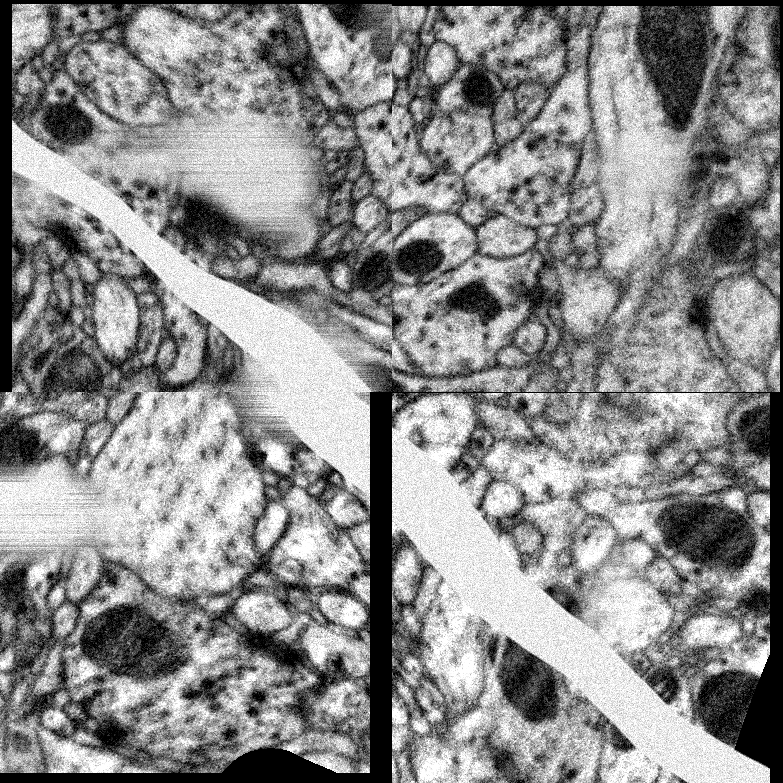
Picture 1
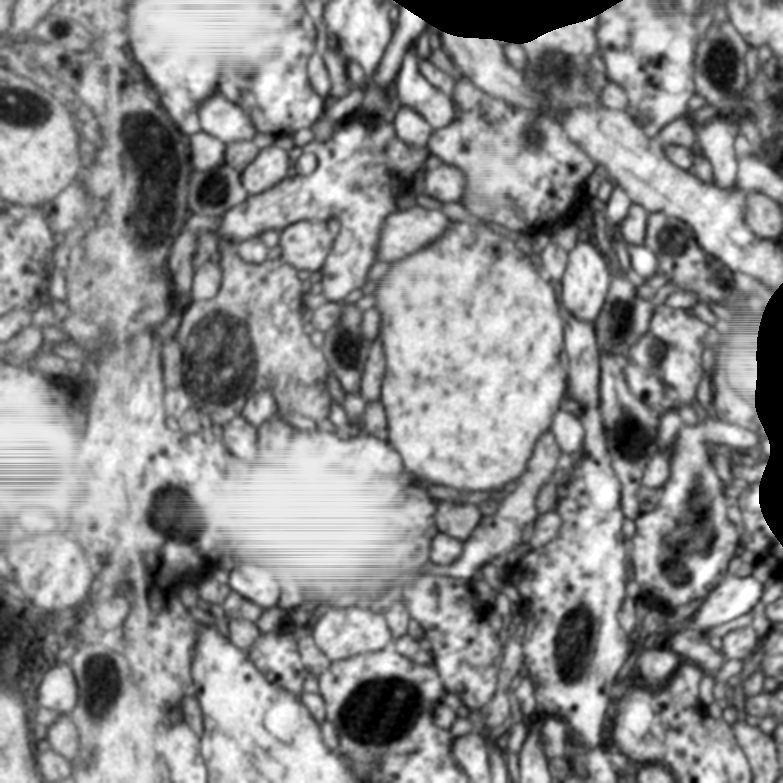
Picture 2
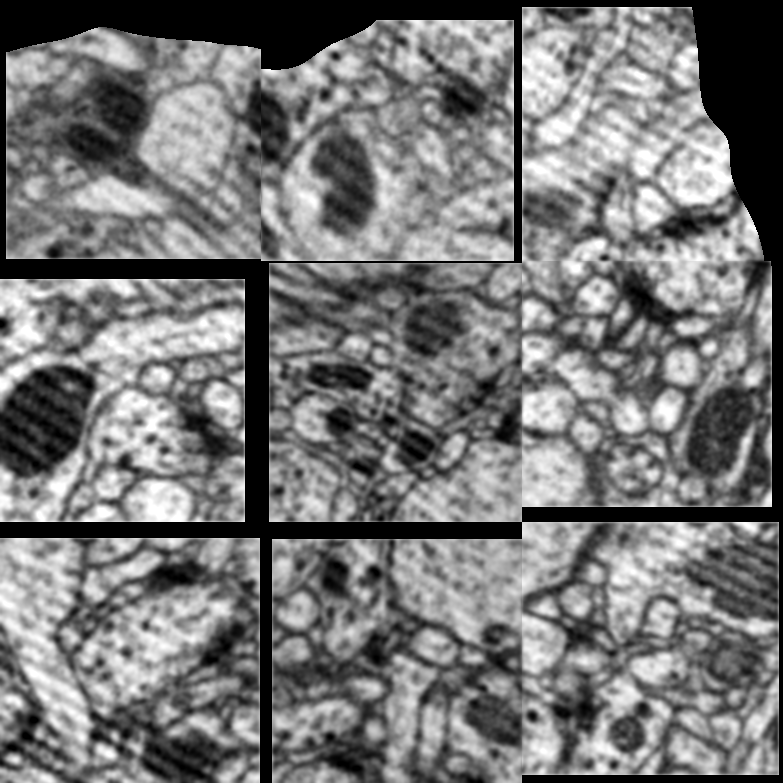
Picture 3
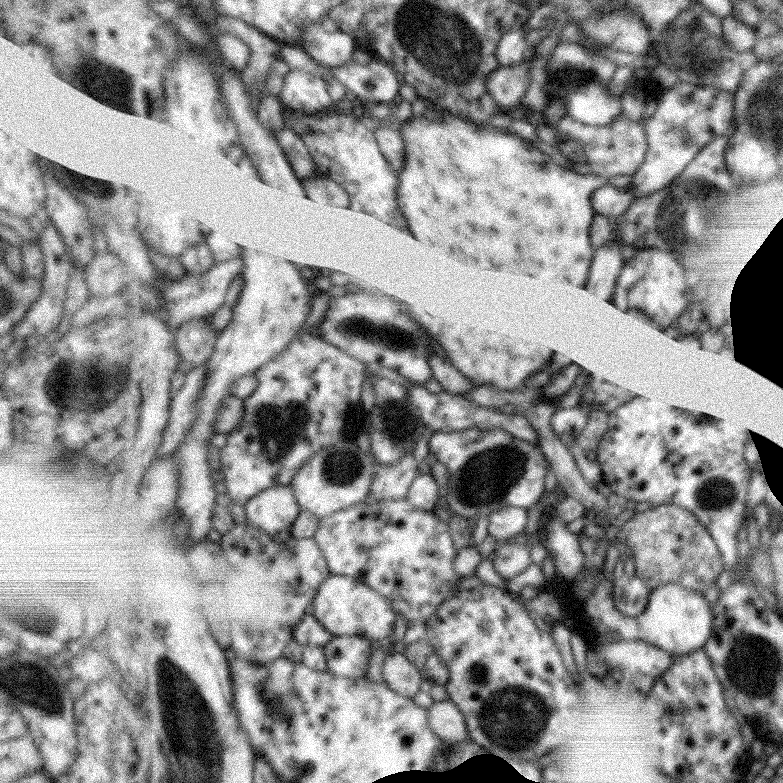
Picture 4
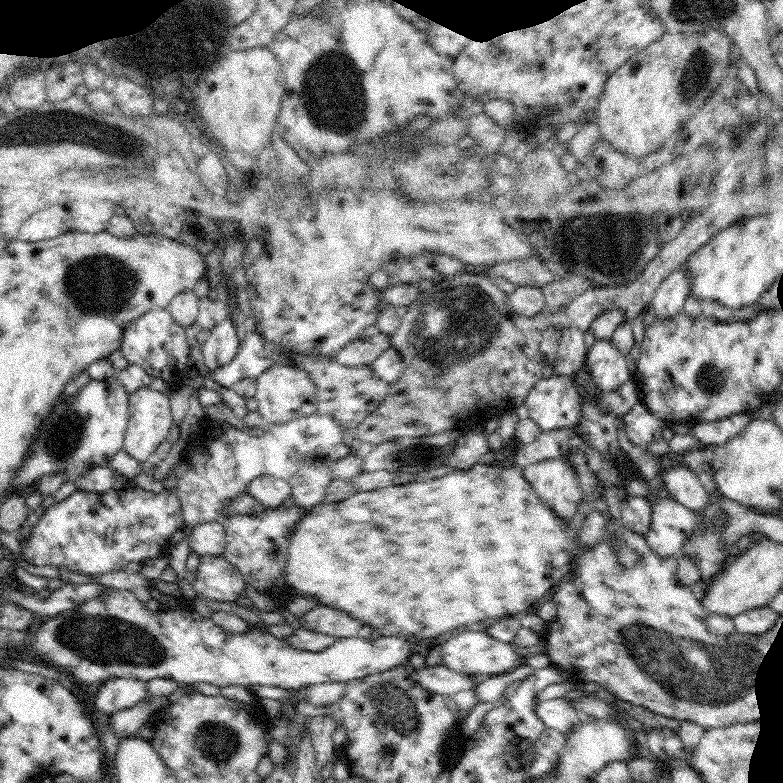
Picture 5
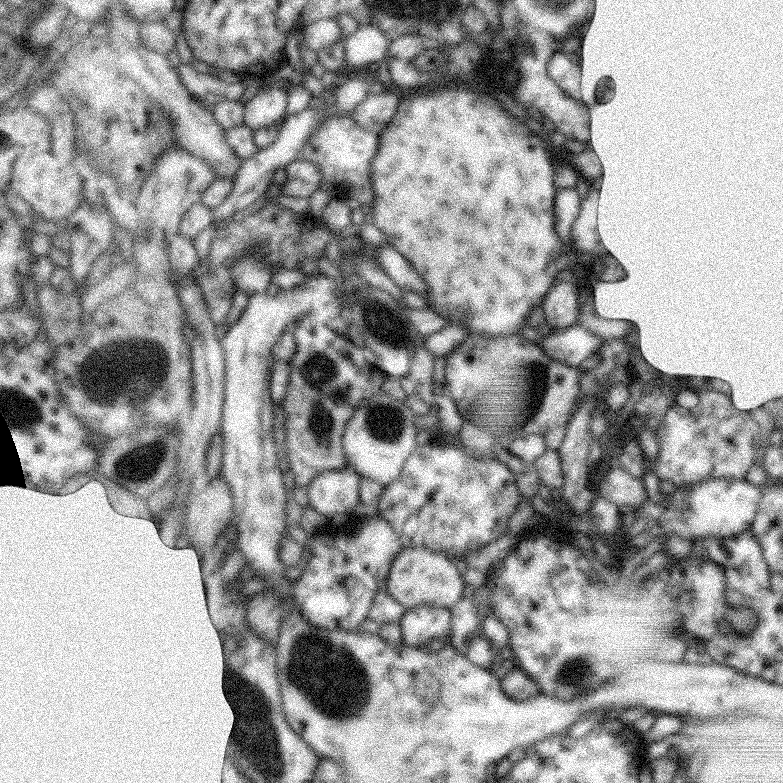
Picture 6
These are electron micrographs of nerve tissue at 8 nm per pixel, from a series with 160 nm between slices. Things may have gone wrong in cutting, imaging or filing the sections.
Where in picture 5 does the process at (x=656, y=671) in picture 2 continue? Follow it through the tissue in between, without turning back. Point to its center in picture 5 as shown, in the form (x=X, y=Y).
(x=120, y=694)

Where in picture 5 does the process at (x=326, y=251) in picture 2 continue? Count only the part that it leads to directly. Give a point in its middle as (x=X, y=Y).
(x=558, y=403)

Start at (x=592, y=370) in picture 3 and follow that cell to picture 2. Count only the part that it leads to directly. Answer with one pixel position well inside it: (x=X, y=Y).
(x=410, y=126)

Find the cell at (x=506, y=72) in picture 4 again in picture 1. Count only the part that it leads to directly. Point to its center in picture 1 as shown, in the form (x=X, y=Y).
(x=82, y=575)

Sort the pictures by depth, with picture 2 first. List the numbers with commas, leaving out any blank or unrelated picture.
2, 5, 3, 6, 4, 1

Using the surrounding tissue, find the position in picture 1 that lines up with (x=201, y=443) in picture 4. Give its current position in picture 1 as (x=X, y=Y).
(x=553, y=315)

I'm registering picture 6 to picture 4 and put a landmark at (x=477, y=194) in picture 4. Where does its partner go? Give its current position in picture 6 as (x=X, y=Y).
(x=449, y=149)

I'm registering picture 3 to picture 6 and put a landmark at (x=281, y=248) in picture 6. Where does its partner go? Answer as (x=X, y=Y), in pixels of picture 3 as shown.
(x=450, y=370)

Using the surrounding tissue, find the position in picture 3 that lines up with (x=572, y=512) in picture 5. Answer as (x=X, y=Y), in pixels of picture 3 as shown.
(x=565, y=449)

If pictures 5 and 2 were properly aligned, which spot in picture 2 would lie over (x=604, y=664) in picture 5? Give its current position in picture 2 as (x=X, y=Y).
(x=569, y=177)

